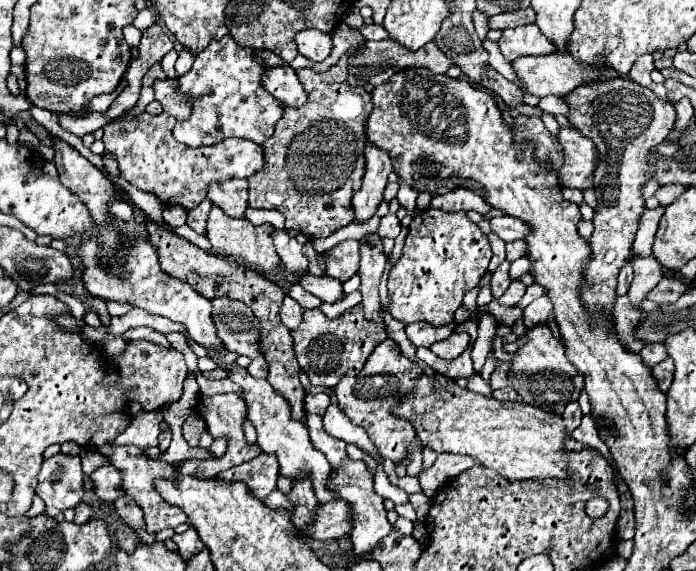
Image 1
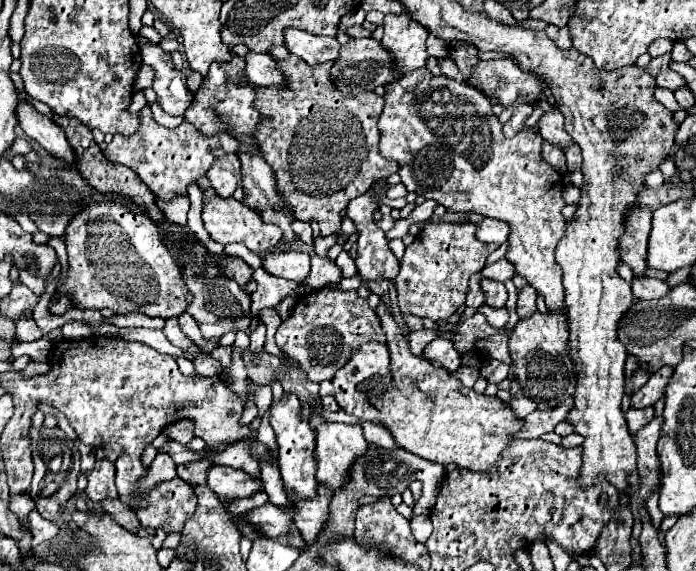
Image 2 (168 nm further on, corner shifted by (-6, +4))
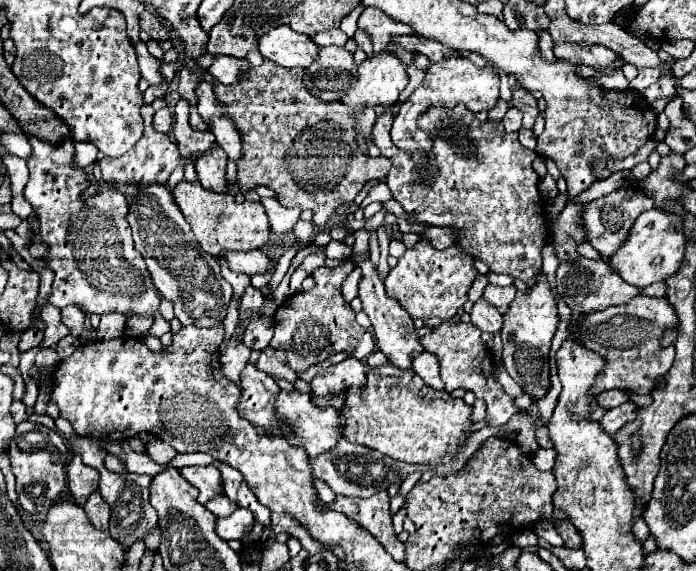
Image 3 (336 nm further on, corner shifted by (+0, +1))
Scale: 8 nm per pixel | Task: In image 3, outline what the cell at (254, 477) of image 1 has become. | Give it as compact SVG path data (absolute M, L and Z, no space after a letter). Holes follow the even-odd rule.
M201 465L183 467L183 469L179 469L179 473L181 473L183 479L187 479L187 483L191 483L193 487L199 489L197 501L201 505L205 505L213 495L221 493L221 487L223 487L221 485L221 475L213 465L207 465L207 467L201 467Z

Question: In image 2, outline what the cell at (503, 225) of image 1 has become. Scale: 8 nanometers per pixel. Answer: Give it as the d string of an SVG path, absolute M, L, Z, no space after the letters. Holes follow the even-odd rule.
M483 218L483 222L479 222L479 232L477 236L485 242L497 242L497 244L505 244L509 238L511 226L503 220L497 218Z

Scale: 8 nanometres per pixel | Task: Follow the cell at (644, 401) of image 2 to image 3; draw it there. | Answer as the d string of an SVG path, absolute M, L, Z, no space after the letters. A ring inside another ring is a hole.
M627 401L627 403L623 403L623 405L619 405L619 407L611 409L611 411L607 411L603 415L603 419L599 421L601 429L605 433L609 433L609 435L615 435L621 429L621 425L625 425L625 423L629 423L629 419L633 419L633 409L637 409L637 405L631 403L631 401Z

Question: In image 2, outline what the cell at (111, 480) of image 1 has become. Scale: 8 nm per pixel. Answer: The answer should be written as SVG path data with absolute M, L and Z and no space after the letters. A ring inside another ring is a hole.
M97 460L93 472L89 474L89 484L85 492L93 502L101 502L105 498L117 498L115 464L111 460Z

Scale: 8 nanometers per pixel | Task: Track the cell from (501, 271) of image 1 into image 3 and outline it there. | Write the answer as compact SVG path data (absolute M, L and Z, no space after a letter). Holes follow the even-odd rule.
M479 299L473 309L471 309L471 321L473 325L477 325L481 331L487 331L491 335L501 331L503 325L503 315L495 309L489 307L489 303L485 303L485 299Z

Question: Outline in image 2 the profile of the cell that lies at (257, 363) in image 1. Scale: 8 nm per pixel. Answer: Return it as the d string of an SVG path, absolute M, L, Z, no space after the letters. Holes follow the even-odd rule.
M259 324L259 326L249 334L249 338L251 338L251 346L249 346L251 352L261 356L261 352L263 352L263 344L265 344L265 324Z

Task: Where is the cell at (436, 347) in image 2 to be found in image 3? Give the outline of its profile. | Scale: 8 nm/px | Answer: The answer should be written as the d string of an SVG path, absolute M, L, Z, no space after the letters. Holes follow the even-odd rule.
M427 351L421 353L415 363L413 363L413 371L431 387L431 389L443 389L443 381L439 377L439 363L437 359L433 359L433 355L429 355Z

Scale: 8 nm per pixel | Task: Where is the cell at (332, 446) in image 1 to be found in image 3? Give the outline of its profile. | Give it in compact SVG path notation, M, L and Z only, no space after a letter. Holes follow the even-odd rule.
M265 347L255 363L255 367L259 371L265 371L267 375L277 375L281 379L287 379L287 381L295 381L297 379L297 373L289 369L287 365L287 359L285 359L285 353L281 349L273 349L273 347Z

